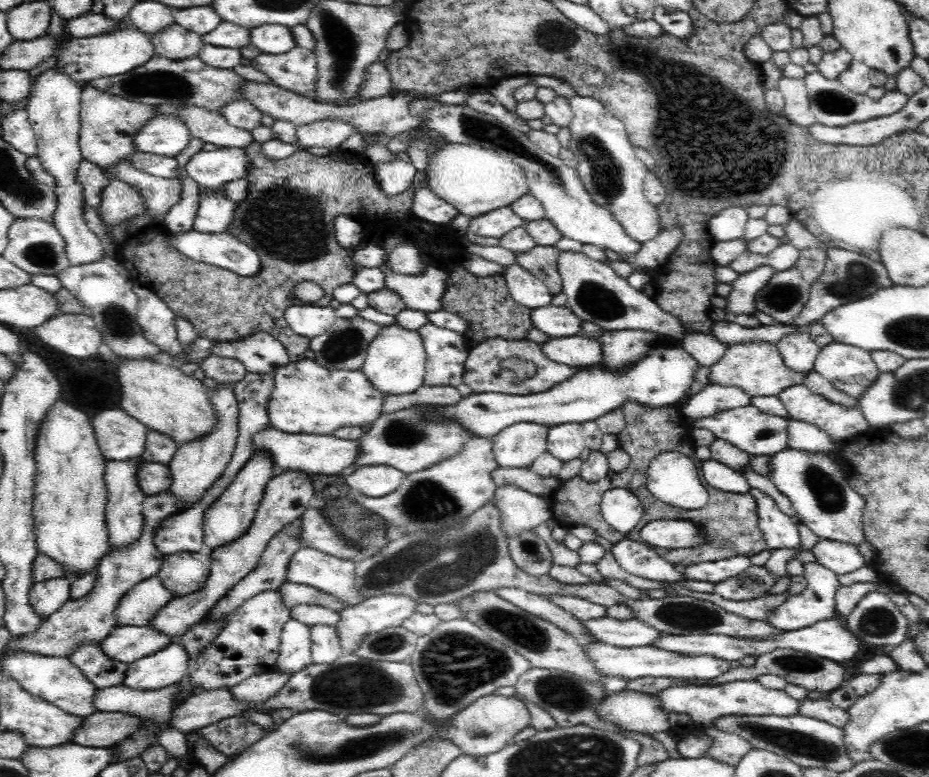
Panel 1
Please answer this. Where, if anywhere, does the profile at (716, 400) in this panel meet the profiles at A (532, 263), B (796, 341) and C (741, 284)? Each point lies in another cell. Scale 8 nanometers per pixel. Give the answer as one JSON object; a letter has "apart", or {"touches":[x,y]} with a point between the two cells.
{"A":"apart","B":"apart","C":"apart"}

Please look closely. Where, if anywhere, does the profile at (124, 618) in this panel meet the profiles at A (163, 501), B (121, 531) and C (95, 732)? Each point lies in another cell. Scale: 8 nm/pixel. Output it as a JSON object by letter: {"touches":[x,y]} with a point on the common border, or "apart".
{"A":{"touches":[125,593]},"B":"apart","C":"apart"}

